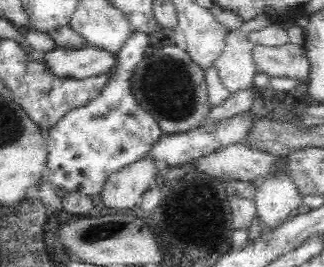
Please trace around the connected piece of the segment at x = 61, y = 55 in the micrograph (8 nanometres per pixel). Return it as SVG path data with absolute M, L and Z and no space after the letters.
M91 44L80 48L56 47L44 59L58 77L78 79L110 74L117 62L116 52Z

